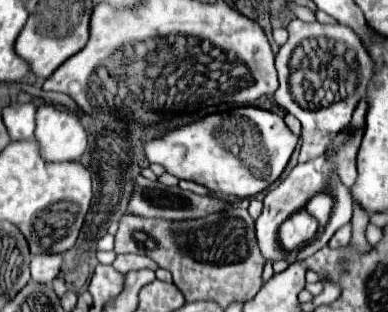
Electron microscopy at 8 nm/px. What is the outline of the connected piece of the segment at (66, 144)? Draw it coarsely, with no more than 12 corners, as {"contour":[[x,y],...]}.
{"contour":[[58,104],[38,108],[36,140],[48,162],[78,160],[82,122]]}

